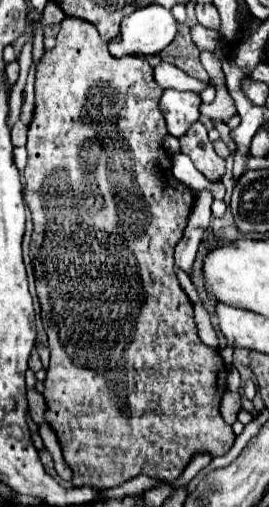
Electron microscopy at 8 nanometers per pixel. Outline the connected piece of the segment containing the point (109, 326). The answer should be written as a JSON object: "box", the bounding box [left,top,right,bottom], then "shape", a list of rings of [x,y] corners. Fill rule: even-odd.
{"box":[22,17,236,489],"shape":[[[66,17],[60,23],[60,33],[56,37],[56,47],[46,51],[36,67],[36,109],[34,119],[28,127],[28,165],[22,171],[24,177],[24,201],[32,211],[32,243],[30,257],[34,263],[36,277],[36,293],[40,301],[40,317],[42,325],[48,331],[48,347],[50,347],[50,367],[46,371],[44,381],[44,399],[46,399],[46,423],[56,431],[64,463],[72,469],[74,485],[90,485],[96,489],[118,487],[132,477],[144,473],[150,477],[158,477],[162,481],[174,481],[190,463],[192,455],[198,451],[208,451],[214,457],[224,455],[236,435],[232,427],[224,423],[220,417],[220,399],[226,391],[226,373],[220,353],[208,345],[204,345],[198,337],[198,329],[194,323],[194,309],[188,301],[186,293],[180,289],[174,271],[174,247],[182,239],[184,227],[188,223],[188,215],[198,199],[198,191],[186,187],[172,175],[172,157],[164,149],[164,137],[168,135],[164,117],[160,115],[158,101],[164,89],[154,81],[152,67],[142,57],[124,57],[116,59],[108,53],[108,43],[102,41],[96,27],[80,17]]]}

